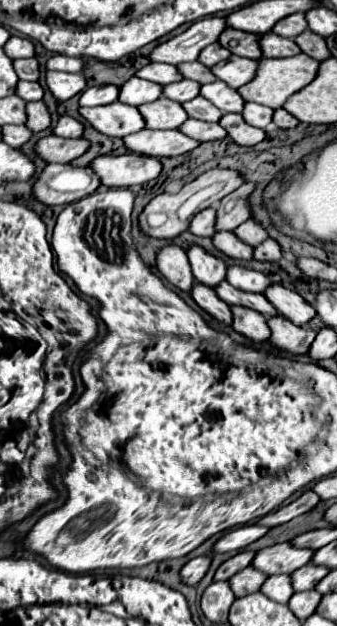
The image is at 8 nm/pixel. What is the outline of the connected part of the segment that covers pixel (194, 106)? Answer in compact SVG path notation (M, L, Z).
M198 96L196 100L190 100L190 102L184 102L182 104L184 110L188 112L190 118L196 118L196 120L206 120L206 122L218 122L224 114L212 104L208 102L204 96Z

